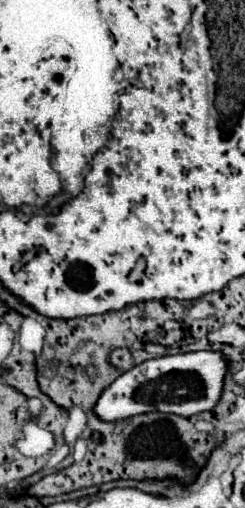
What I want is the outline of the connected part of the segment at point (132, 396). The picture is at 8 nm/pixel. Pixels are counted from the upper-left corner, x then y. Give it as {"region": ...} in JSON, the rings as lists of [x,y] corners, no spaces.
{"region":[[[194,351],[150,359],[122,373],[108,389],[104,389],[94,411],[102,421],[128,419],[150,411],[174,413],[182,417],[210,411],[220,401],[226,371],[228,361],[220,351]]]}

